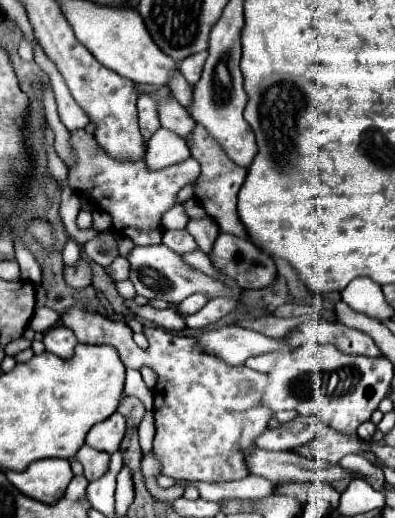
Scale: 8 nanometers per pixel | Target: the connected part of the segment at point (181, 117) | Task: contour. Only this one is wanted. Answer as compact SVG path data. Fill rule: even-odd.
M175 98L163 100L159 104L159 120L161 120L163 128L183 136L183 140L187 140L187 136L191 136L191 132L195 128L195 120L191 120L189 112L185 108L181 108Z

